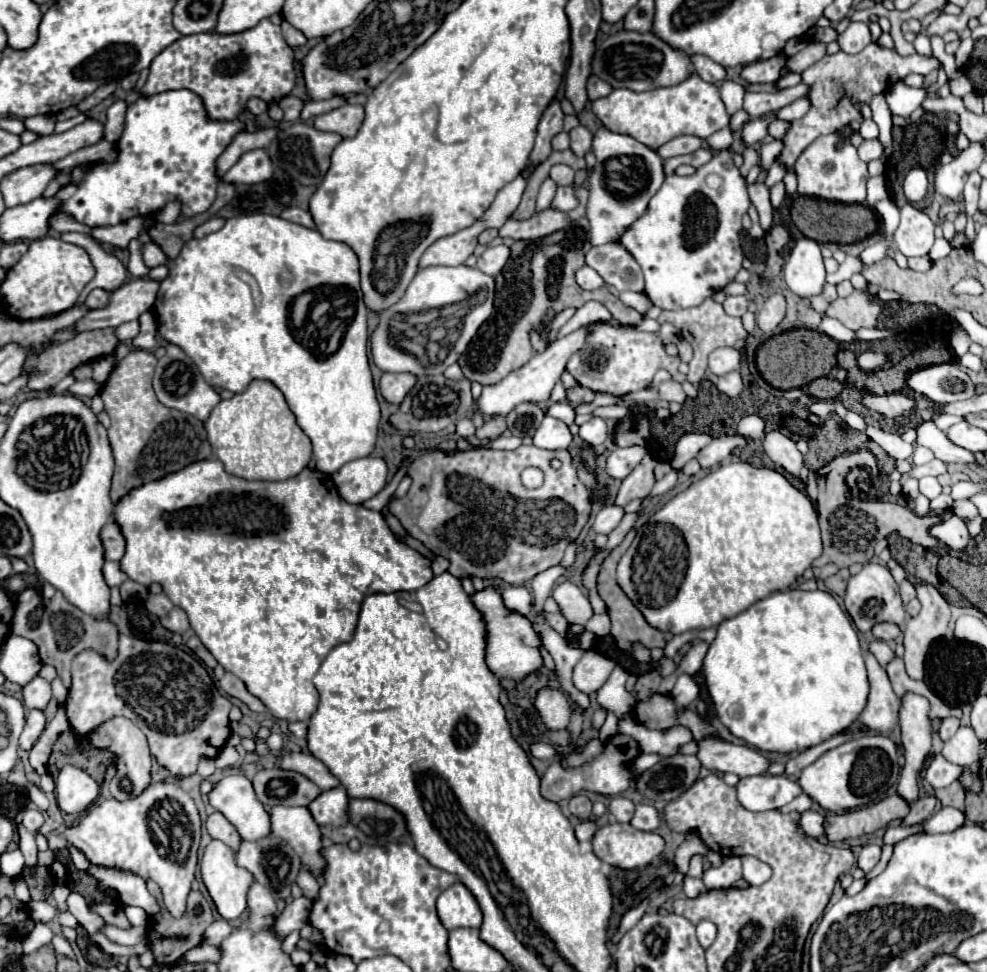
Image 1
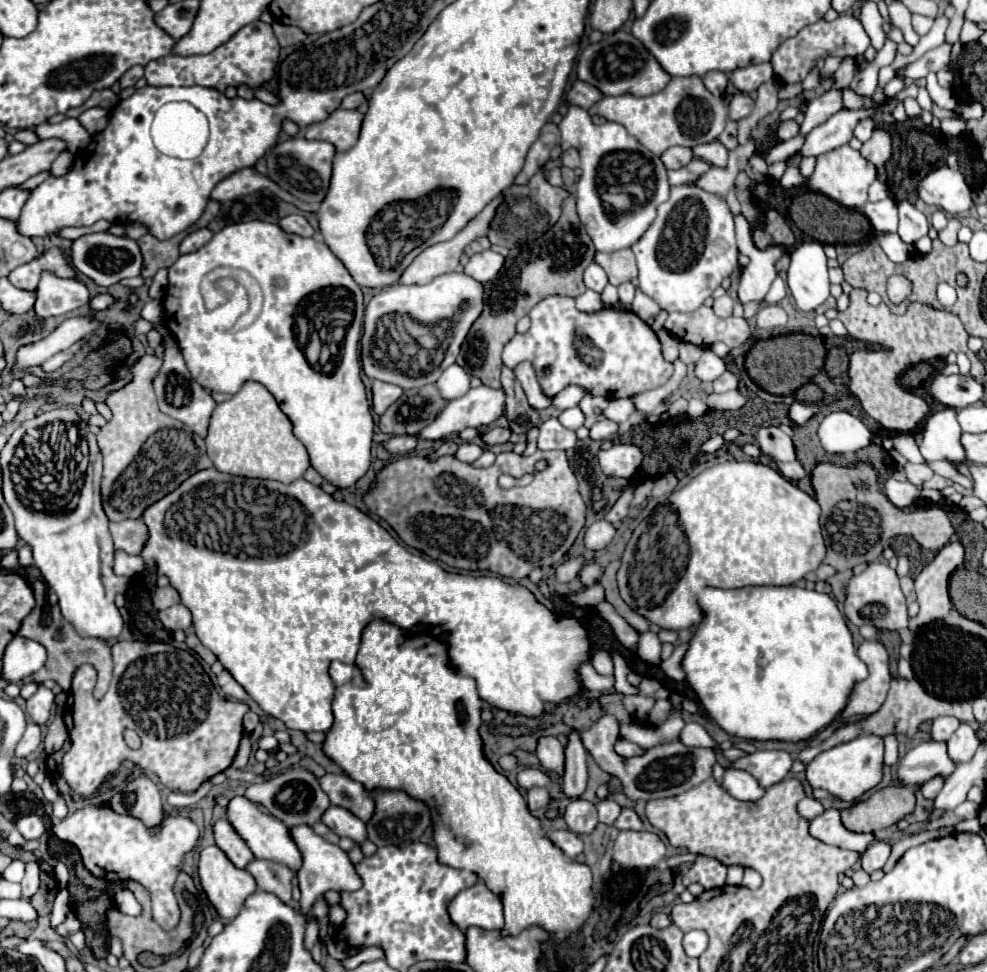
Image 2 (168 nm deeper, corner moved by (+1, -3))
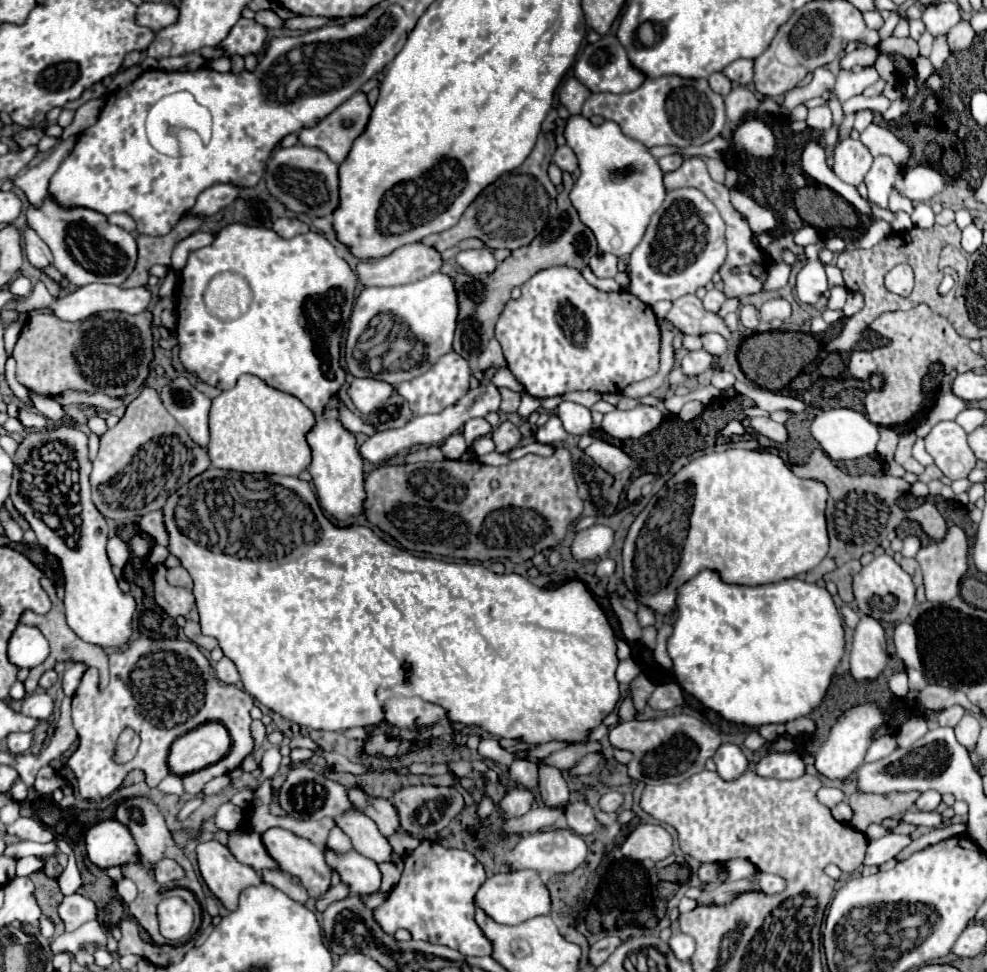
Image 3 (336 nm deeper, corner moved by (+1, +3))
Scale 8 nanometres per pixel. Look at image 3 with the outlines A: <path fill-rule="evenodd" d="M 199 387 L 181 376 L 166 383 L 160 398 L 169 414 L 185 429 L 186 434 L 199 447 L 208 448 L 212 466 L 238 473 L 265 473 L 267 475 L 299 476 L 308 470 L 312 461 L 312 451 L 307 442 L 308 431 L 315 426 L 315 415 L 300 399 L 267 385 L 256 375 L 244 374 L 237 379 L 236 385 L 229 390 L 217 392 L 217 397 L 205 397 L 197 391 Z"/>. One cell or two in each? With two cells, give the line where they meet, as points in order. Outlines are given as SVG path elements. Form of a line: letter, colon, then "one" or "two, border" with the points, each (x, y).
A: two, border (211, 397), (207, 414), (208, 447)

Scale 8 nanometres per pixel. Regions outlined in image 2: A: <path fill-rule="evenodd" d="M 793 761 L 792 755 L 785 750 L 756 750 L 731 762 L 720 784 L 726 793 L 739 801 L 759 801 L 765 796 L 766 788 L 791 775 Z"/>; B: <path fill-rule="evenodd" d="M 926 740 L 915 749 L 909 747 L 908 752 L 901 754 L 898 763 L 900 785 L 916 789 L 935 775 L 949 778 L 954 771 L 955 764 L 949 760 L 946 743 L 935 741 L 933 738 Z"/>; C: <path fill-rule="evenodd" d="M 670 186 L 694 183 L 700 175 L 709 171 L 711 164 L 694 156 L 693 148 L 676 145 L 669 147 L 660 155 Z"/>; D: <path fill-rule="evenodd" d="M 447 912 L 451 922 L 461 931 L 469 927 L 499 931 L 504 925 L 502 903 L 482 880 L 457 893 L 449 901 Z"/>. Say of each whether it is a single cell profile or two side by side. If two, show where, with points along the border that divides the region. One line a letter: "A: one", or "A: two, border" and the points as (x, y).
A: two, border (730, 768), (741, 768), (765, 788)
B: one
C: two, border (693, 155), (683, 166), (668, 170)
D: one

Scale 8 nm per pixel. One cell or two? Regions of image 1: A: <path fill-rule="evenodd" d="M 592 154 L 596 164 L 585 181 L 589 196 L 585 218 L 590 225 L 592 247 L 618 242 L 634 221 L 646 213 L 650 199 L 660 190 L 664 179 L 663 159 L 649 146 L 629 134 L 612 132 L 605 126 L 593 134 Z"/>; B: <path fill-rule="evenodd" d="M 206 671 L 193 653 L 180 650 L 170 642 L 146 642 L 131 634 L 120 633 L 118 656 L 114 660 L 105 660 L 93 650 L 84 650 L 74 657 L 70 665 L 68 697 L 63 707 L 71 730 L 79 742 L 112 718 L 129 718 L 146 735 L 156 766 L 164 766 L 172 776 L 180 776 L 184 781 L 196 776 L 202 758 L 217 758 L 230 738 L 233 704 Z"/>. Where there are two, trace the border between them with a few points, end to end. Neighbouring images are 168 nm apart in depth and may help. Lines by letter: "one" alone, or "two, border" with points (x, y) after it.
A: one
B: one

